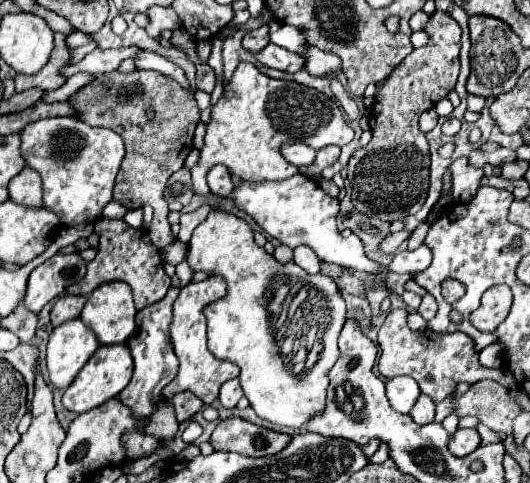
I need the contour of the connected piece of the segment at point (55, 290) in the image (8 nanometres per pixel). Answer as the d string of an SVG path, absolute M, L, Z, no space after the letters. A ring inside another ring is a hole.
M54 255L52 259L38 265L28 279L28 295L24 305L40 313L40 309L50 303L54 297L62 295L68 285L80 281L86 275L86 261L78 255Z

